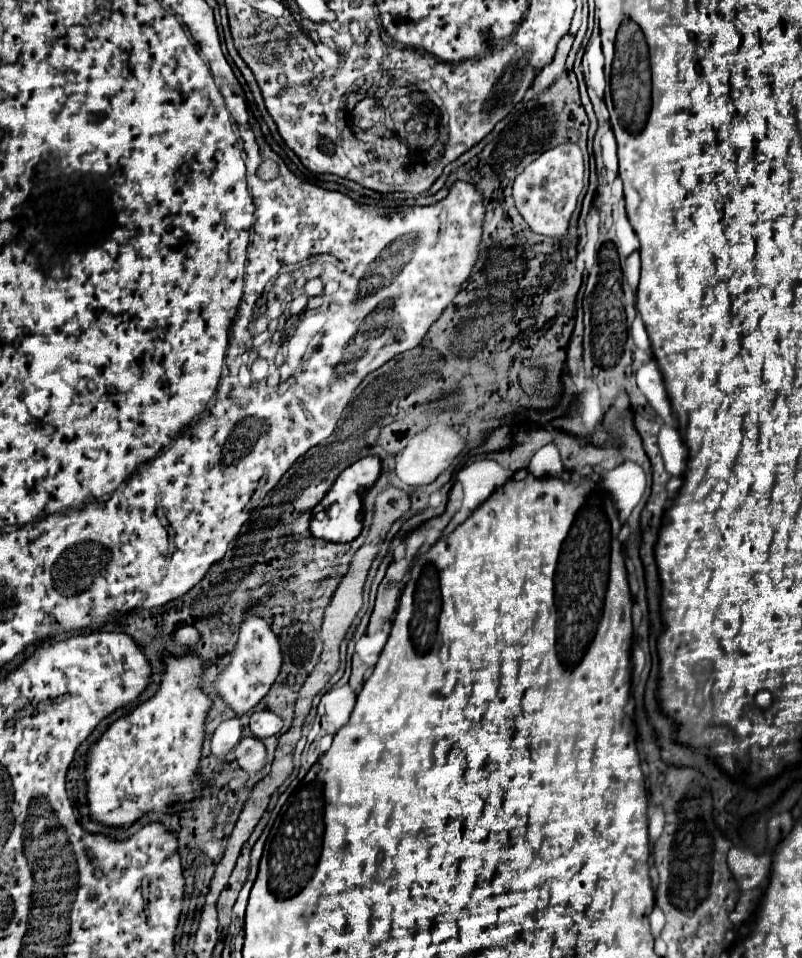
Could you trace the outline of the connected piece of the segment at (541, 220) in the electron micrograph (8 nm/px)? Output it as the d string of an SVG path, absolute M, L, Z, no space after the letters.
M558 144L548 152L542 152L532 164L528 164L522 174L514 180L514 202L526 224L544 236L564 236L568 230L568 220L576 208L576 200L584 188L584 158L578 144Z

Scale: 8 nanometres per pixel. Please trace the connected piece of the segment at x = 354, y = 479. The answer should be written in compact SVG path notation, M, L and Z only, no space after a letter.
M366 456L358 460L356 464L348 466L338 476L338 480L334 480L324 500L320 500L314 506L312 518L310 518L310 534L314 538L322 538L328 542L352 542L362 530L362 514L360 514L362 512L362 494L368 484L372 486L376 482L378 474L380 474L380 458L376 456Z

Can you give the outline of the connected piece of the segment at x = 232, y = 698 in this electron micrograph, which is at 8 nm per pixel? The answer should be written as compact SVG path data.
M248 614L242 622L240 638L230 654L230 662L218 674L214 688L218 696L224 700L224 704L230 706L238 716L242 716L264 698L264 694L270 690L270 686L278 676L280 666L282 666L282 656L280 656L280 644L276 634L270 630L270 626L262 618Z

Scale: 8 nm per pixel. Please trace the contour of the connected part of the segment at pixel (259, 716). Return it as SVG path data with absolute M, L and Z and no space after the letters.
M269 710L255 712L250 716L250 730L254 736L266 738L282 730L282 720Z

